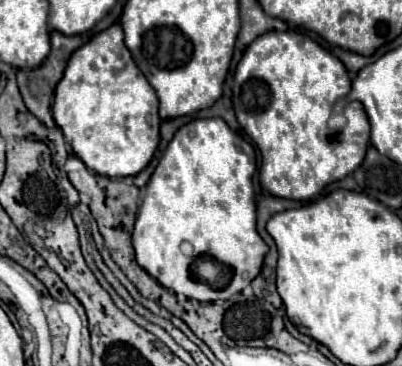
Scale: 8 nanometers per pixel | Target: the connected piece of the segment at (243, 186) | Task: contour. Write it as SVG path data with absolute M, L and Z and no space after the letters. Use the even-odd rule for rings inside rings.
M221 117L195 119L195 121L187 123L187 125L183 125L183 127L175 133L175 137L171 139L171 143L167 145L167 149L165 149L165 153L163 153L163 157L161 157L161 161L159 161L155 173L151 175L151 179L149 179L149 183L147 183L147 187L145 187L145 197L143 197L143 203L141 203L139 211L137 211L137 221L135 221L135 229L133 229L133 249L135 249L135 259L137 259L137 263L139 263L151 277L155 277L163 287L167 287L167 289L171 289L171 291L175 291L175 293L179 293L179 295L185 295L185 297L189 297L189 299L197 299L197 301L203 301L203 303L213 303L213 301L219 301L219 299L227 301L227 299L231 299L233 295L239 295L239 293L259 275L261 265L263 265L263 257L265 257L265 253L269 251L267 243L265 243L265 241L261 239L261 235L257 233L255 193L253 193L253 173L255 173L255 169L257 169L257 165L255 165L255 149L253 149L253 145L247 143L247 141L245 141L241 135L237 135L235 131L231 131L229 125L227 125ZM199 255L211 255L211 257L215 257L217 261L221 261L221 263L225 263L225 265L229 265L229 267L235 269L235 275L233 275L231 283L229 283L223 291L211 289L207 283L195 281L195 279L189 275L189 265L191 265L191 261L193 261L195 257L199 257Z

